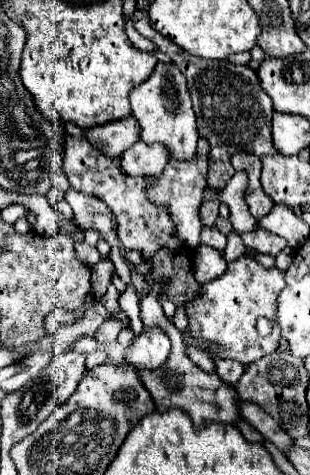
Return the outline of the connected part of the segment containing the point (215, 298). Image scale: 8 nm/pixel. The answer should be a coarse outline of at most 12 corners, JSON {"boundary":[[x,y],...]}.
{"boundary":[[248,254],[188,304],[184,344],[244,366],[272,354],[284,272]]}

